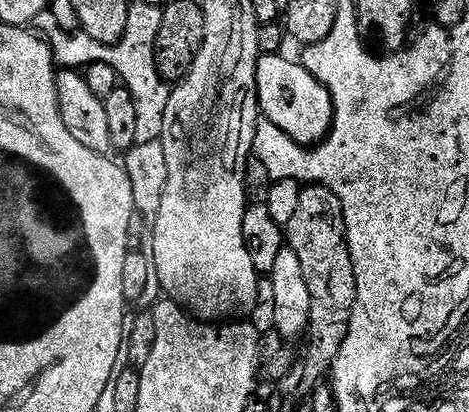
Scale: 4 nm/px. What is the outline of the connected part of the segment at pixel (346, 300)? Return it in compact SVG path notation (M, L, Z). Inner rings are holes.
M309 184L301 188L298 211L286 226L286 241L298 255L306 287L310 287L310 319L306 334L308 354L305 357L303 354L299 373L301 372L301 387L305 391L311 391L323 382L320 381L323 377L325 380L331 374L348 334L348 324L356 302L356 276L348 250L348 234L344 232L344 212L338 195L334 195L334 191L324 185Z

